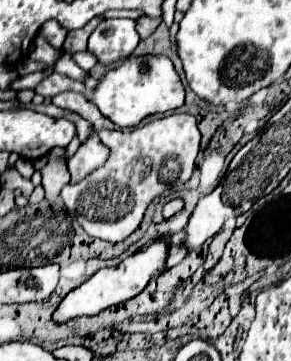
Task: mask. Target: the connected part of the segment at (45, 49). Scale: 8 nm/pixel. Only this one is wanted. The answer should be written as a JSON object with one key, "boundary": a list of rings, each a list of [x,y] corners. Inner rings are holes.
{"boundary":[[[36,37],[34,39],[34,49],[30,51],[30,59],[36,61],[36,63],[40,63],[40,65],[54,67],[56,59],[60,59],[62,53],[64,53],[64,49],[54,49],[42,37]]]}

